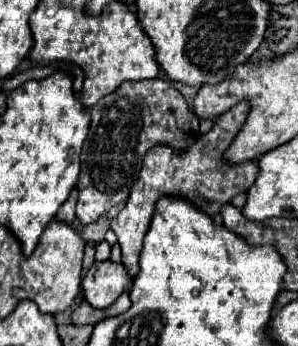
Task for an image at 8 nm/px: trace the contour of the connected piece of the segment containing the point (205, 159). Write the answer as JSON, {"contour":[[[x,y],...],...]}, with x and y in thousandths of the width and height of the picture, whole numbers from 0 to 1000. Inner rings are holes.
{"contour":[[[815,286],[748,332],[735,332],[708,367],[701,384],[688,384],[668,408],[661,425],[641,425],[601,448],[581,425],[560,419],[520,419],[487,442],[480,483],[466,500],[466,517],[440,540],[440,564],[426,575],[419,604],[399,610],[399,621],[372,639],[372,662],[386,668],[406,725],[413,725],[413,766],[433,772],[433,795],[466,789],[466,725],[480,714],[480,685],[500,662],[500,639],[513,627],[520,581],[540,564],[594,564],[648,581],[674,610],[701,616],[708,627],[735,616],[742,592],[768,587],[795,558],[829,552],[869,500],[862,465],[815,465],[815,471],[768,471],[755,465],[755,436],[782,413],[789,390],[815,373],[836,327],[836,292]]]}

